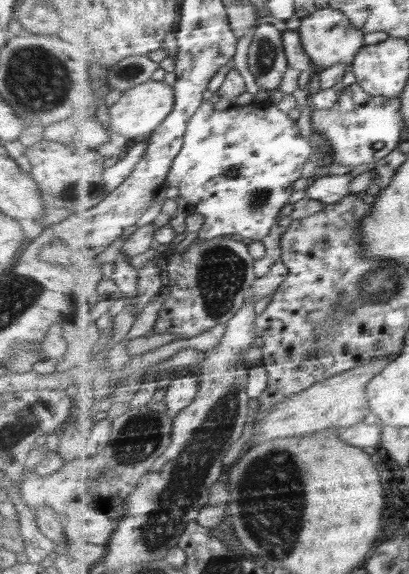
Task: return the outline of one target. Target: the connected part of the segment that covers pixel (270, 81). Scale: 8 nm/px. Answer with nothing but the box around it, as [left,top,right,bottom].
[249,23,290,92]

